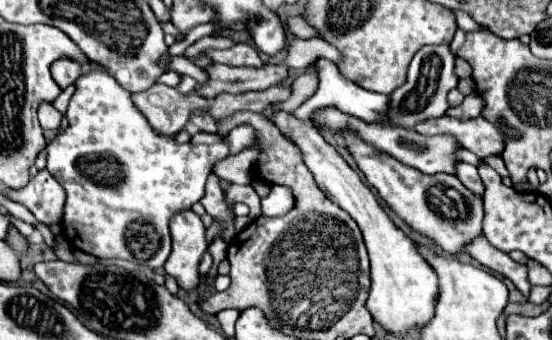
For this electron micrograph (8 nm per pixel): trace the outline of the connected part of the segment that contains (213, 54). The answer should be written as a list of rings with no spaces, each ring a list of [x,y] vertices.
[[[234,44],[228,50],[214,50],[208,48],[202,52],[206,58],[210,58],[214,64],[228,64],[228,66],[254,66],[260,68],[264,62],[260,60],[260,54],[254,46],[250,44]]]

